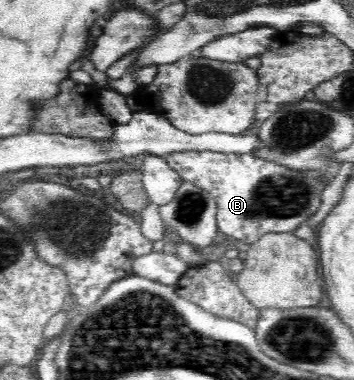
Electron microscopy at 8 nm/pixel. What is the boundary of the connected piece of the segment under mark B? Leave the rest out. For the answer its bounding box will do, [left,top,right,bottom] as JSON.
[164,151,329,247]

